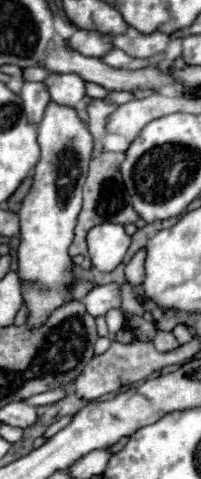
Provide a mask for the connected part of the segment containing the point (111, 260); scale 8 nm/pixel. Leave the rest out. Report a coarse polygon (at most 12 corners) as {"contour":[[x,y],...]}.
{"contour":[[120,224],[88,232],[88,256],[100,272],[114,270],[130,246]]}

